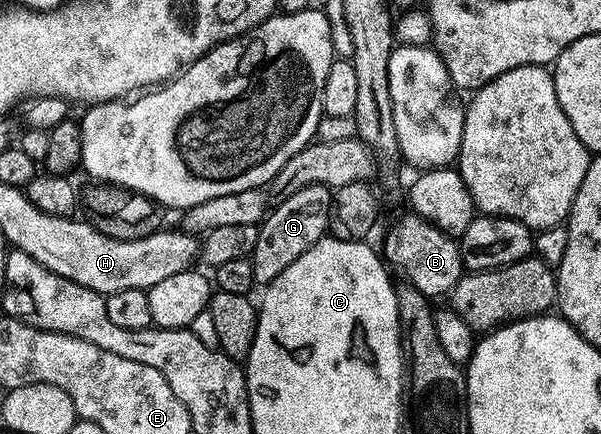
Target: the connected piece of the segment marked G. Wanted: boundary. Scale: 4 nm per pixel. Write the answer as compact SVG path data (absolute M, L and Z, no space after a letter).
M323 183L300 187L289 199L275 204L267 212L266 218L259 224L256 232L256 246L252 248L250 256L256 279L271 281L278 278L293 261L302 257L302 253L306 253L306 249L310 249L318 240L325 238L327 231L324 230L327 229L328 223L330 227L330 216L333 211L333 192Z

